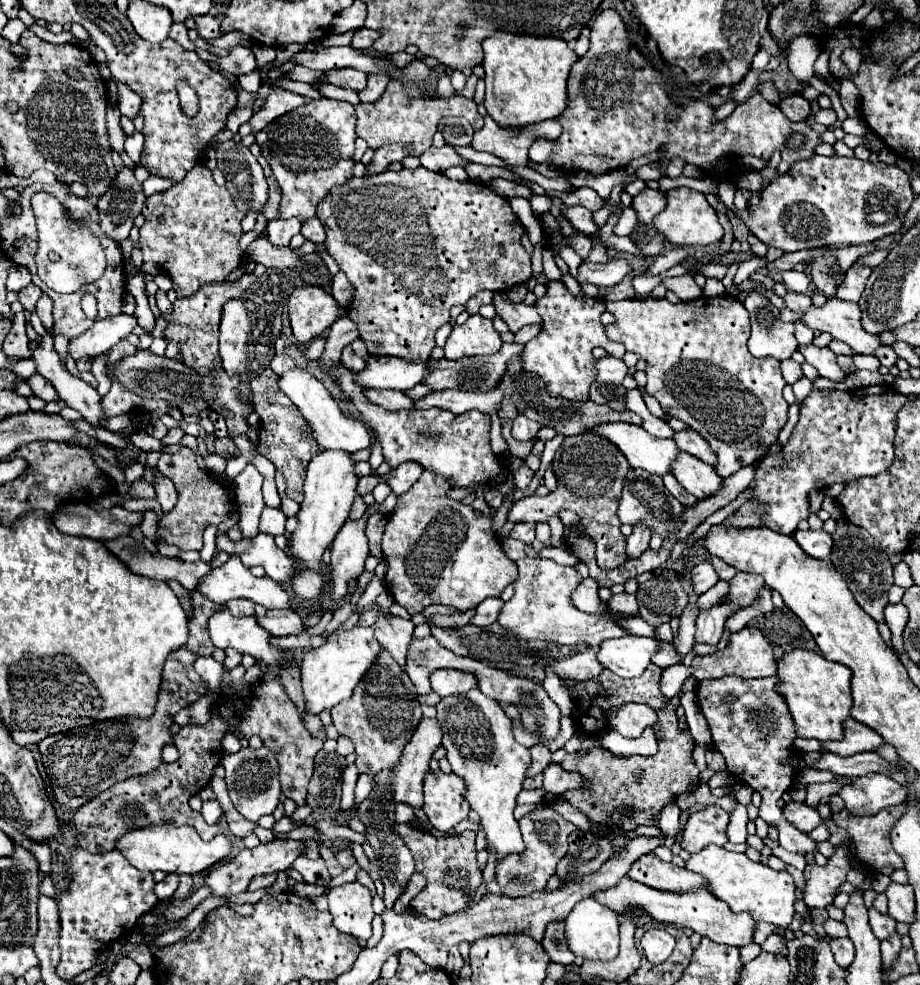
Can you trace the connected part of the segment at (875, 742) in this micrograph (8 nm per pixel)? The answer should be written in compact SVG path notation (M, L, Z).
M849 718L849 720L845 720L845 738L841 742L825 742L823 748L825 748L825 752L853 756L859 752L877 750L883 744L885 744L885 740L873 728Z

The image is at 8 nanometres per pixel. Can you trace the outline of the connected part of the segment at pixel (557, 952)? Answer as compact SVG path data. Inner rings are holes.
M565 920L551 922L545 928L545 936L541 940L541 946L553 962L567 966L567 964L573 964L573 960L575 960L575 954L569 950L569 944L565 942Z

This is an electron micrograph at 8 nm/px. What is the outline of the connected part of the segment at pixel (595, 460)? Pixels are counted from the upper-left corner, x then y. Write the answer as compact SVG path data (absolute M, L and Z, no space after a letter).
M585 432L577 436L569 436L563 440L561 448L555 452L551 462L551 470L557 478L557 490L549 492L547 496L531 496L521 498L509 510L509 520L513 522L549 522L551 516L557 516L561 510L573 510L579 516L581 534L589 536L597 546L597 564L603 570L619 568L625 556L625 536L619 530L617 506L621 500L621 490L625 484L627 474L631 472L629 462L617 446L613 446L607 438L599 434Z

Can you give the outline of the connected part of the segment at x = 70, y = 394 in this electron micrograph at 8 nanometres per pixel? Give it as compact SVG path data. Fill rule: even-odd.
M51 332L41 338L39 346L33 352L33 360L37 364L37 372L55 386L59 398L65 400L69 408L75 408L89 424L99 424L99 420L105 418L101 410L101 396L91 384L75 378L63 366L59 354L53 348Z

